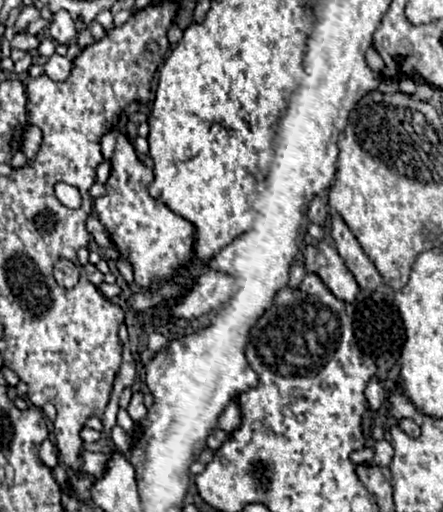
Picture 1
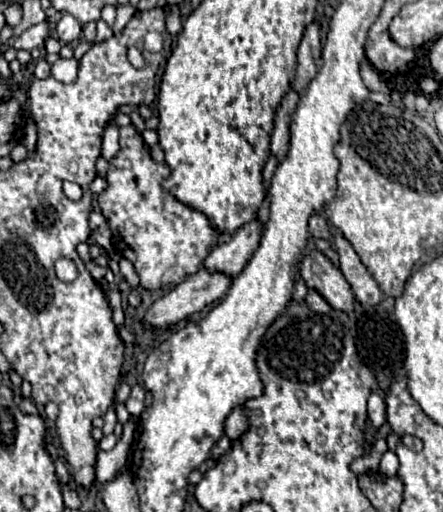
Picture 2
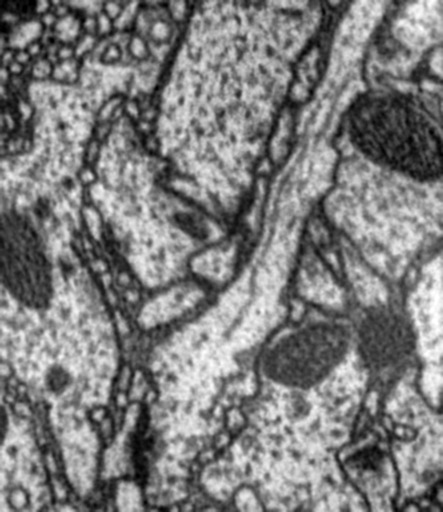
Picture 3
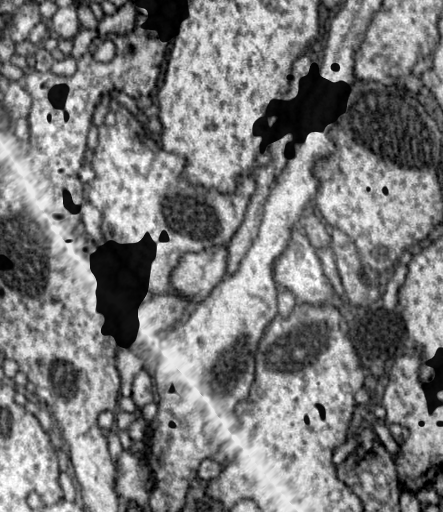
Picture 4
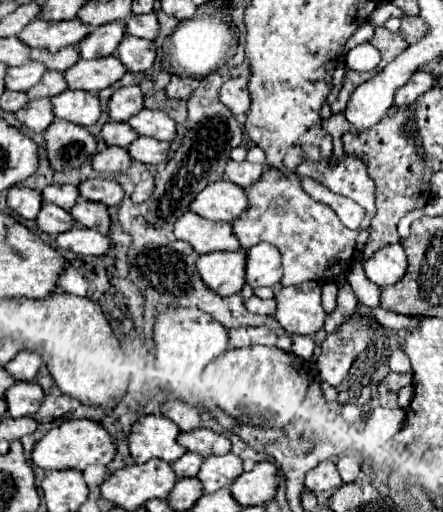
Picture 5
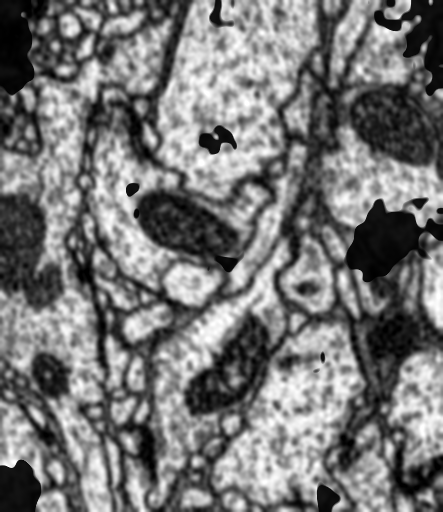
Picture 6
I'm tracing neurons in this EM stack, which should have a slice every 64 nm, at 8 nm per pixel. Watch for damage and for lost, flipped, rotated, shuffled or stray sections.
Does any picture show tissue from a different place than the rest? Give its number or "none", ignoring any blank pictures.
5

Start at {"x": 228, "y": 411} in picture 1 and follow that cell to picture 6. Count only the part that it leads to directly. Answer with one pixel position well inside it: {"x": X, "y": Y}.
{"x": 232, "y": 423}

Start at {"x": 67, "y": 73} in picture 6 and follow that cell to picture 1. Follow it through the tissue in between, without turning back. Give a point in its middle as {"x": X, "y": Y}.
{"x": 58, "y": 68}

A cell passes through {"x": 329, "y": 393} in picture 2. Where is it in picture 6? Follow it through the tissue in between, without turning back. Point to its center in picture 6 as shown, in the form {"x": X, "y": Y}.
{"x": 301, "y": 410}

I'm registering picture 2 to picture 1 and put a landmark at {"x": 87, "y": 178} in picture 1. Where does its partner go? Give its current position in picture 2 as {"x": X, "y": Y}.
{"x": 91, "y": 174}

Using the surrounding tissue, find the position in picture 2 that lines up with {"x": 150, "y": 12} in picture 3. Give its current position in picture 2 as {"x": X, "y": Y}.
{"x": 145, "y": 22}

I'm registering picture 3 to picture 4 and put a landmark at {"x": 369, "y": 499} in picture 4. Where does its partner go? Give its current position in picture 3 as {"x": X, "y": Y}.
{"x": 371, "y": 498}

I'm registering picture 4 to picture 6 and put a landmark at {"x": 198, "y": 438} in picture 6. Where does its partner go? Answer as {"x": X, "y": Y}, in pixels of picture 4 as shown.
{"x": 206, "y": 446}

